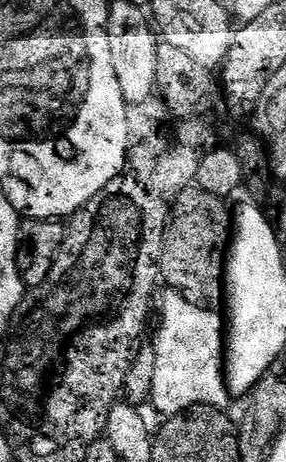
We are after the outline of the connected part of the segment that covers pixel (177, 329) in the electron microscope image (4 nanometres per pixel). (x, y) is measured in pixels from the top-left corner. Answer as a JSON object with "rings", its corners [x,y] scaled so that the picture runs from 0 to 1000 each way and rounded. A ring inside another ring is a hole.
{"rings":[[[601,643],[584,662],[584,682],[556,706],[556,725],[535,732],[545,753],[545,805],[535,851],[535,877],[566,900],[626,896],[664,879],[776,881],[787,855],[787,688],[776,677],[689,667],[689,658],[661,658],[633,643]]]}

